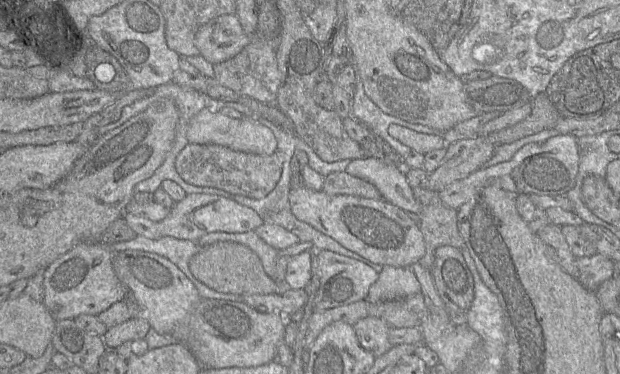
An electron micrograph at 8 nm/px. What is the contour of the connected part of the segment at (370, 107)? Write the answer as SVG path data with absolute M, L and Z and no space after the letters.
M354 66L355 72L355 96L352 103L352 116L358 122L369 128L372 132L385 140L402 158L406 157L412 150L408 146L393 138L389 132L391 124L397 124L409 128L416 132L441 135L443 133L421 124L414 124L397 117L384 113L365 93L363 83L360 78L360 72L357 66Z

